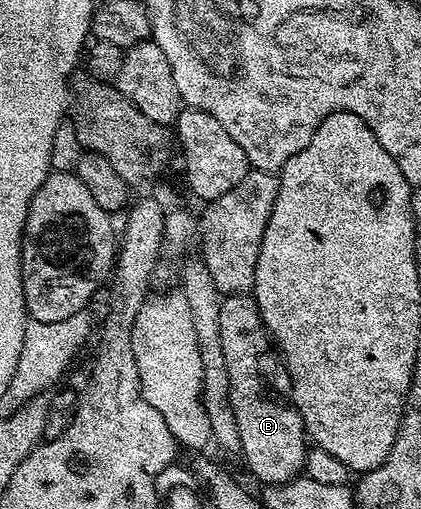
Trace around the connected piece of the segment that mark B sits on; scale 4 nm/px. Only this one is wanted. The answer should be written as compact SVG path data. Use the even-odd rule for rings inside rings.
M246 293L224 296L221 303L221 348L229 371L229 403L233 403L233 419L237 419L237 431L241 435L239 448L241 458L243 457L244 463L247 464L248 471L257 480L263 481L264 486L283 485L286 481L292 481L304 472L309 438L299 410L284 394L283 398L267 378L267 369L263 364L267 361L267 352L273 349L273 342L261 319L261 311L257 307L254 296Z

